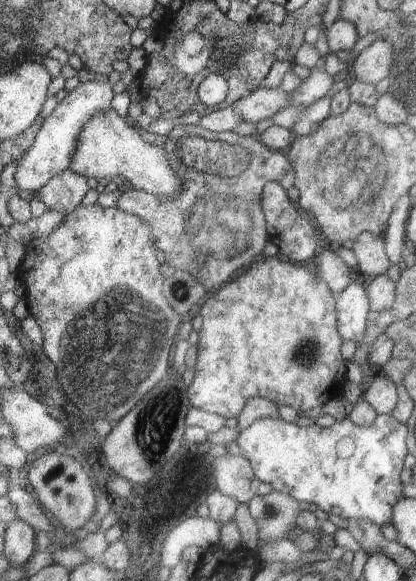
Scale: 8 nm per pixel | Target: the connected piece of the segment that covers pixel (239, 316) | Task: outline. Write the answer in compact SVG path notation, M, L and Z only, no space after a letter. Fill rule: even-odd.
M275 256L265 257L260 261L254 261L252 267L248 267L244 272L239 273L236 279L231 280L224 287L220 287L220 291L212 292L208 299L203 303L200 313L203 317L203 325L200 328L197 357L198 365L194 366L194 378L189 385L189 399L191 400L191 407L194 409L201 409L213 414L221 415L229 418L235 417L238 419L240 413L244 411L248 399L252 397L264 397L266 399L276 402L278 405L288 405L296 411L302 409L314 409L314 407L322 407L328 401L332 401L342 393L343 384L347 381L346 371L348 371L348 360L344 359L342 355L342 345L344 345L344 338L338 331L339 308L336 307L338 296L331 290L331 287L320 279L320 275L311 269L309 263L297 264L290 261L280 261Z

